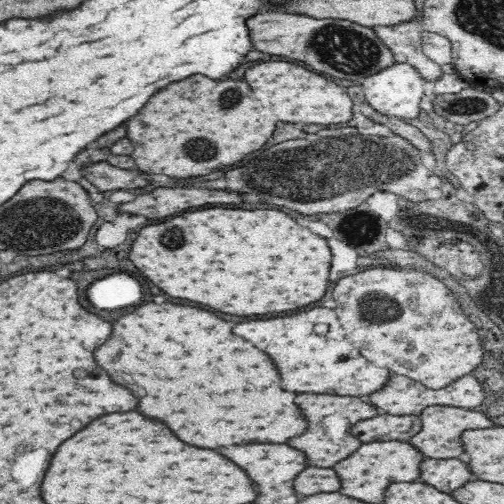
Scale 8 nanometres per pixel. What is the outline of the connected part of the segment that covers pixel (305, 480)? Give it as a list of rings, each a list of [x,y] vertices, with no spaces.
[[[308,468],[296,476],[296,492],[310,496],[318,492],[338,492],[340,478],[332,468]]]

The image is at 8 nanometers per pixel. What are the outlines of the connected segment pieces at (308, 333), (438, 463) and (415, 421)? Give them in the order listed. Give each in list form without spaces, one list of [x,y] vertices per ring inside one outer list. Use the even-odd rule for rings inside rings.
[[[312,308],[282,318],[240,322],[234,326],[234,334],[256,344],[258,350],[266,352],[276,362],[282,374],[282,386],[290,392],[368,396],[388,384],[388,370],[374,366],[344,342],[344,330],[332,308]]]
[[[428,458],[422,462],[422,476],[420,480],[428,482],[430,486],[436,486],[438,490],[444,490],[450,494],[472,480],[472,472],[468,464],[464,464],[458,458],[438,459]]]
[[[376,416],[352,426],[352,434],[362,442],[376,440],[402,440],[408,442],[412,436],[420,432],[422,424],[418,416]]]

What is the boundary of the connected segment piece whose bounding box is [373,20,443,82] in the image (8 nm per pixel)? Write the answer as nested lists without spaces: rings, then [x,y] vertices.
[[[400,22],[394,26],[374,26],[378,38],[392,51],[395,62],[413,66],[428,82],[436,82],[442,76],[440,64],[423,53],[420,22]]]

